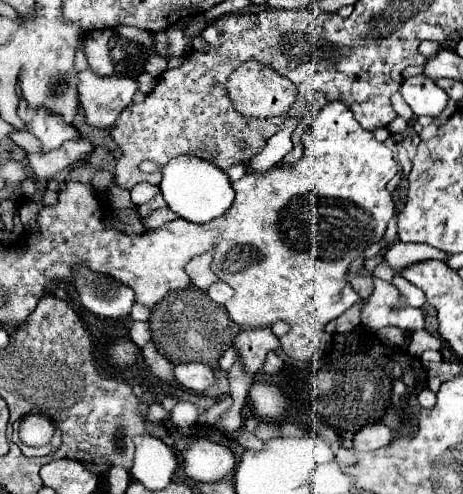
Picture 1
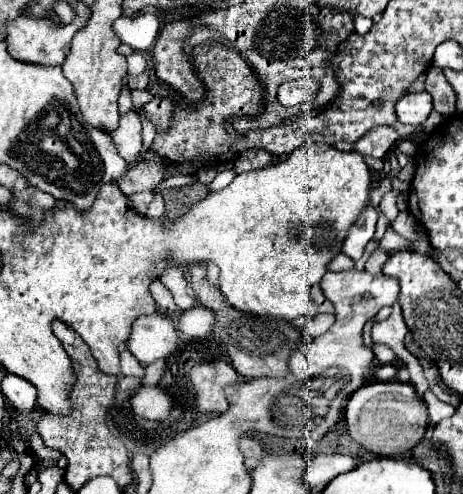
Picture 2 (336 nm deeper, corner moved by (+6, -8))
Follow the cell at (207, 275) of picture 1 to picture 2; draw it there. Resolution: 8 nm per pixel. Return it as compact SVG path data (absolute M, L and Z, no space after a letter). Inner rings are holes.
M155 280L155 282L151 284L151 292L153 292L153 298L155 298L161 314L165 314L165 316L175 316L175 314L181 312L181 310L175 306L173 294L165 288L165 284L161 284L161 280Z

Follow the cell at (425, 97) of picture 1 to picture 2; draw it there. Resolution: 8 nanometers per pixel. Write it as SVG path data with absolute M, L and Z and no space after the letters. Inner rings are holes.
M409 92L397 102L395 110L397 110L399 122L421 126L427 120L429 112L433 110L431 96L427 92Z

